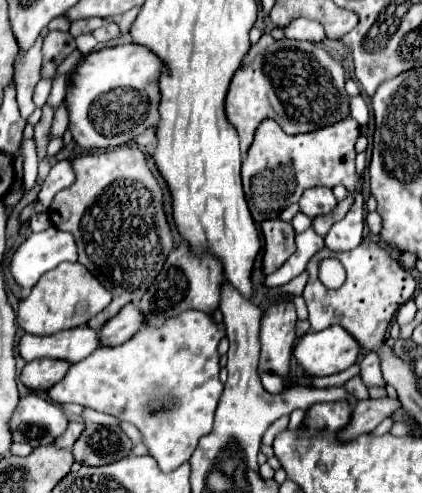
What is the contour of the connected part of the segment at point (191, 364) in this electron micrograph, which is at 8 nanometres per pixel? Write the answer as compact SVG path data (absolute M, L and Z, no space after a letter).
M187 310L181 312L181 316L167 320L161 328L141 328L131 340L121 346L97 348L91 352L91 356L71 364L63 380L57 382L47 394L55 404L75 402L135 424L143 432L143 442L149 448L151 456L159 462L159 468L163 472L171 472L185 464L195 452L199 438L211 432L213 414L223 392L217 354L217 344L223 336L223 324L215 324L209 314L203 314L199 310Z

